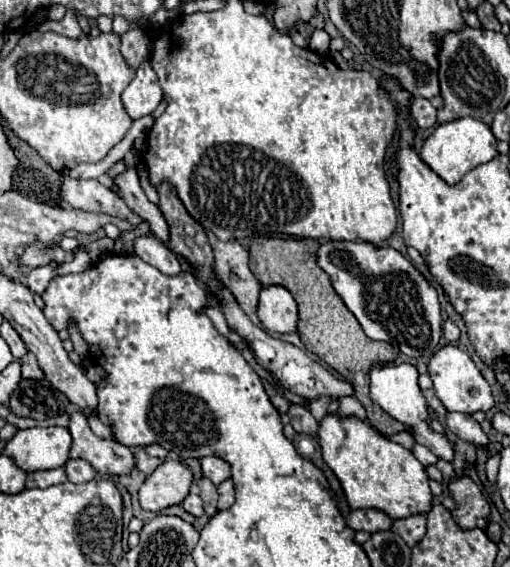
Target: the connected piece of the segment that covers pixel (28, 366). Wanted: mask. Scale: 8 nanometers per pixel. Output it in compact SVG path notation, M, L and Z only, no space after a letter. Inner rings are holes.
M27 353L23 359L21 359L21 375L25 379L41 379L43 373L41 369L37 367L37 359L33 353Z

